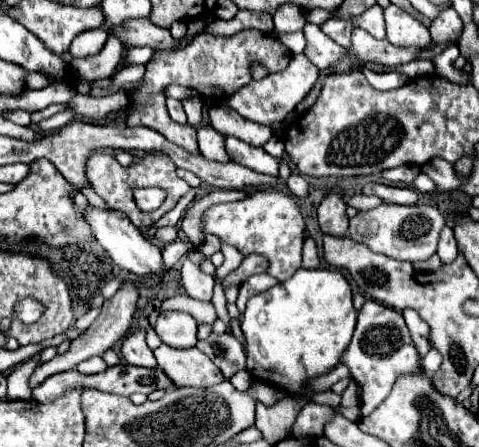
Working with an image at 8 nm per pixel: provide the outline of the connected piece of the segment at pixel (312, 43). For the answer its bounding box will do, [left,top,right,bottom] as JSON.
[303,23,347,63]

